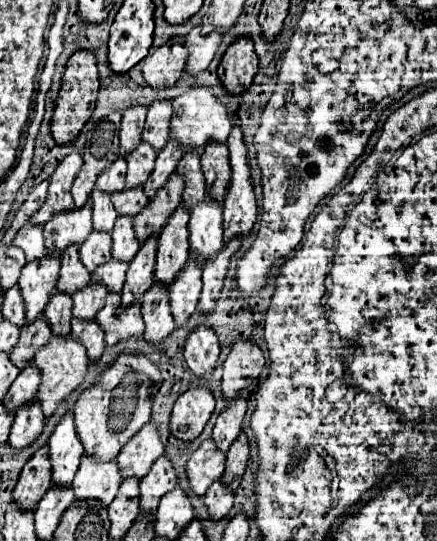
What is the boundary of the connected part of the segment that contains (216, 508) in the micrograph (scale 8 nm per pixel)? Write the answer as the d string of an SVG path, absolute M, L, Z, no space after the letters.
M217 481L215 485L211 485L203 501L207 507L209 519L219 521L219 519L225 519L229 509L233 507L233 493L227 493L227 489L223 489L223 483Z

